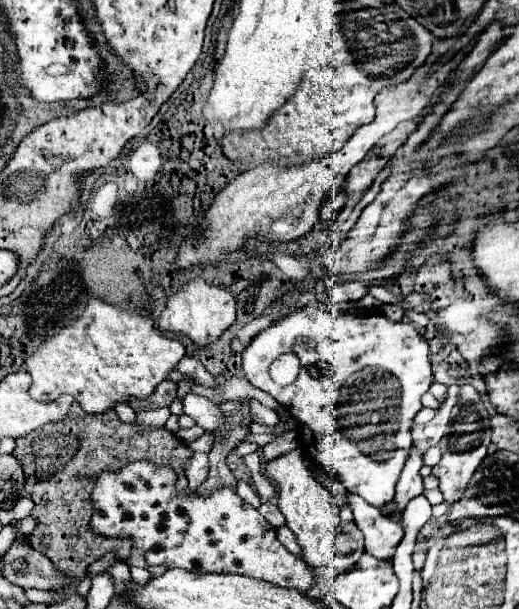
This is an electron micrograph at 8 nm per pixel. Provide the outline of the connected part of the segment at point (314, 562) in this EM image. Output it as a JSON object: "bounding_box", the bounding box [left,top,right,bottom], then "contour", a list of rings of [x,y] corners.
{"bounding_box":[264,448,340,566],"contour":[[[296,448],[292,452],[286,452],[270,462],[264,464],[264,476],[276,486],[278,490],[278,508],[286,518],[286,526],[296,534],[298,544],[304,550],[304,560],[310,566],[324,566],[324,558],[318,554],[318,542],[320,538],[334,530],[340,524],[338,506],[334,504],[332,494],[326,490],[324,484],[316,482],[314,474],[310,472],[310,458],[304,454],[304,450]]]}

